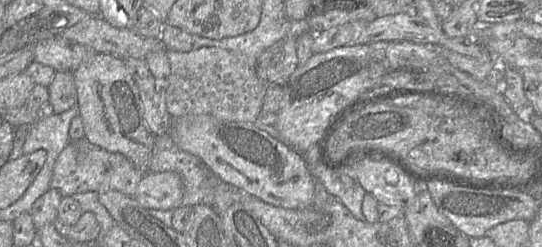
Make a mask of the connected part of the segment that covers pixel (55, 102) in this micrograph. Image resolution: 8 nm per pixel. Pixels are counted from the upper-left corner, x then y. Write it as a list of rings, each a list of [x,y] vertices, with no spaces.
[[[57,72],[55,77],[44,86],[48,88],[50,93],[50,101],[40,113],[43,116],[54,113],[62,113],[68,109],[77,108],[77,89],[75,84],[74,73]]]

